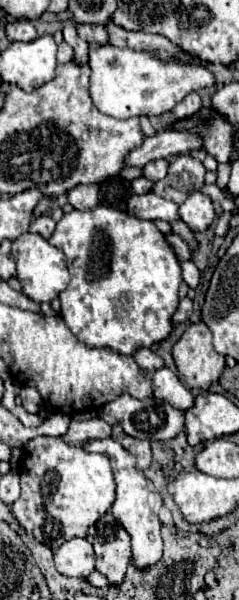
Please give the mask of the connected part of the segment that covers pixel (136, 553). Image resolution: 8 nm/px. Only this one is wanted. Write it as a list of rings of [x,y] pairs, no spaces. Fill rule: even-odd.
[[[112,438],[90,440],[84,446],[84,450],[104,454],[112,462],[112,472],[114,472],[114,480],[116,480],[116,502],[112,506],[112,514],[124,526],[124,530],[130,534],[132,564],[138,570],[144,570],[144,568],[158,564],[162,560],[162,538],[160,538],[162,524],[158,520],[158,512],[162,508],[162,496],[158,494],[154,484],[142,472],[136,470],[136,458],[132,458],[132,454],[128,450],[124,450],[120,442],[116,442]]]

